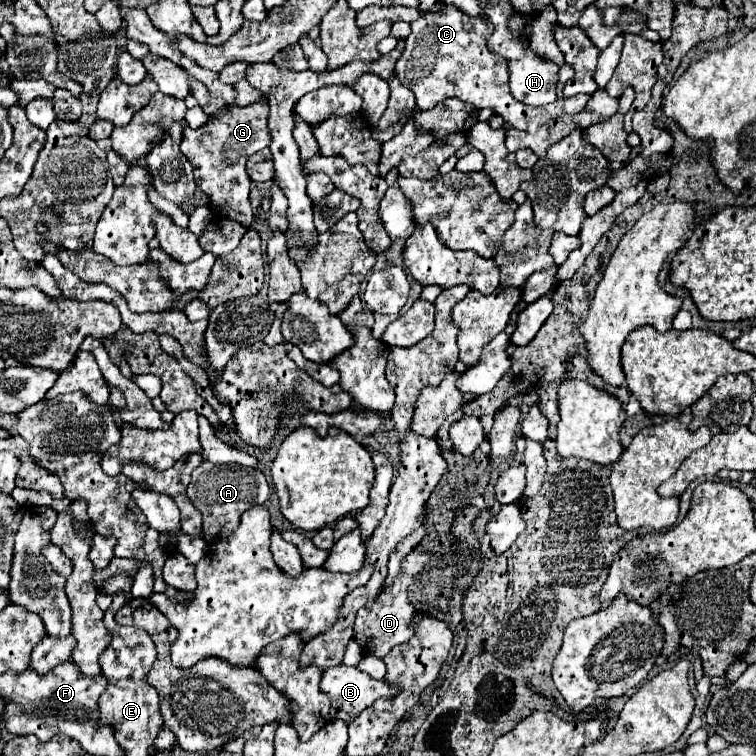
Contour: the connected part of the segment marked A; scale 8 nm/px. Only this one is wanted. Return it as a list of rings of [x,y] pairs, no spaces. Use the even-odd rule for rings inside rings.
[[[202,461],[202,465],[192,473],[188,497],[204,517],[204,535],[216,535],[216,539],[222,539],[236,529],[240,515],[246,509],[250,509],[254,503],[266,503],[266,499],[270,497],[270,487],[266,483],[266,477],[258,469],[248,469],[234,463],[216,465],[210,461]]]

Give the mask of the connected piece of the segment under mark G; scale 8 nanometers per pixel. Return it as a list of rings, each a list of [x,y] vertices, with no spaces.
[[[266,95],[260,97],[258,103],[248,107],[230,107],[222,117],[210,119],[210,123],[202,129],[190,129],[186,125],[184,139],[182,139],[182,153],[190,161],[194,169],[196,185],[208,195],[212,213],[218,219],[234,219],[242,225],[252,223],[252,209],[248,201],[250,191],[250,177],[246,173],[246,161],[256,151],[270,145],[270,131],[268,131],[268,99]]]

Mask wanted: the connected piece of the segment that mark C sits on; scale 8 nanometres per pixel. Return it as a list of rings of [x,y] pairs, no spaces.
[[[444,5],[440,13],[422,15],[412,23],[412,33],[406,39],[406,49],[396,63],[396,77],[402,85],[414,91],[416,107],[420,111],[432,109],[448,97],[456,97],[460,101],[470,101],[478,109],[488,107],[496,115],[502,115],[504,121],[512,123],[512,127],[534,133],[546,121],[580,113],[586,107],[590,99],[588,95],[576,95],[568,99],[562,97],[560,105],[546,105],[542,109],[534,109],[516,101],[508,91],[506,59],[490,53],[486,47],[488,35],[490,25],[482,17],[470,17],[454,5]]]

